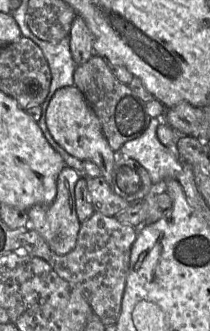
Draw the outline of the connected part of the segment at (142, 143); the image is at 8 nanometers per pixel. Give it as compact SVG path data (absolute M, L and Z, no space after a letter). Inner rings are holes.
M151 118L148 128L138 138L126 142L119 151L139 162L149 173L154 185L165 182L167 178L177 180L182 164L174 153L157 138L157 118Z

